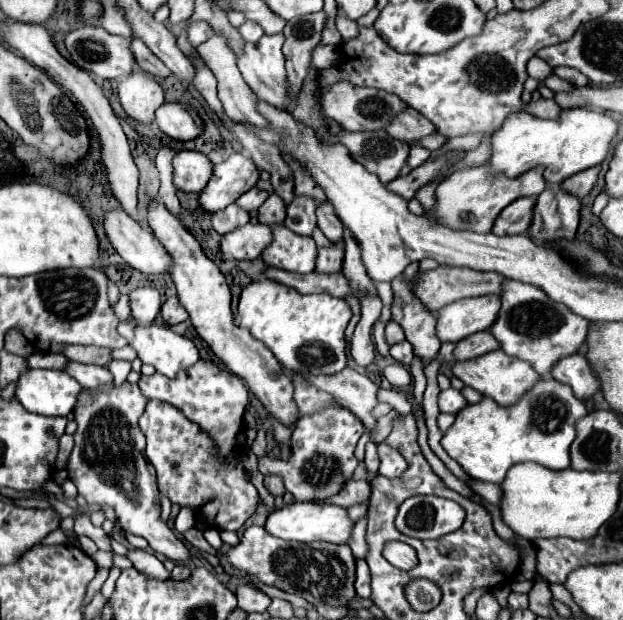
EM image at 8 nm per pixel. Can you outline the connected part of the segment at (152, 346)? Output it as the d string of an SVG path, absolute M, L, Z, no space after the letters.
M168 325L136 327L136 329L134 329L134 341L132 341L130 345L136 349L136 353L138 353L138 357L142 359L142 363L154 365L156 371L164 373L166 377L176 377L178 371L188 369L190 365L194 365L194 363L200 359L196 345L194 345L188 337L176 335Z

